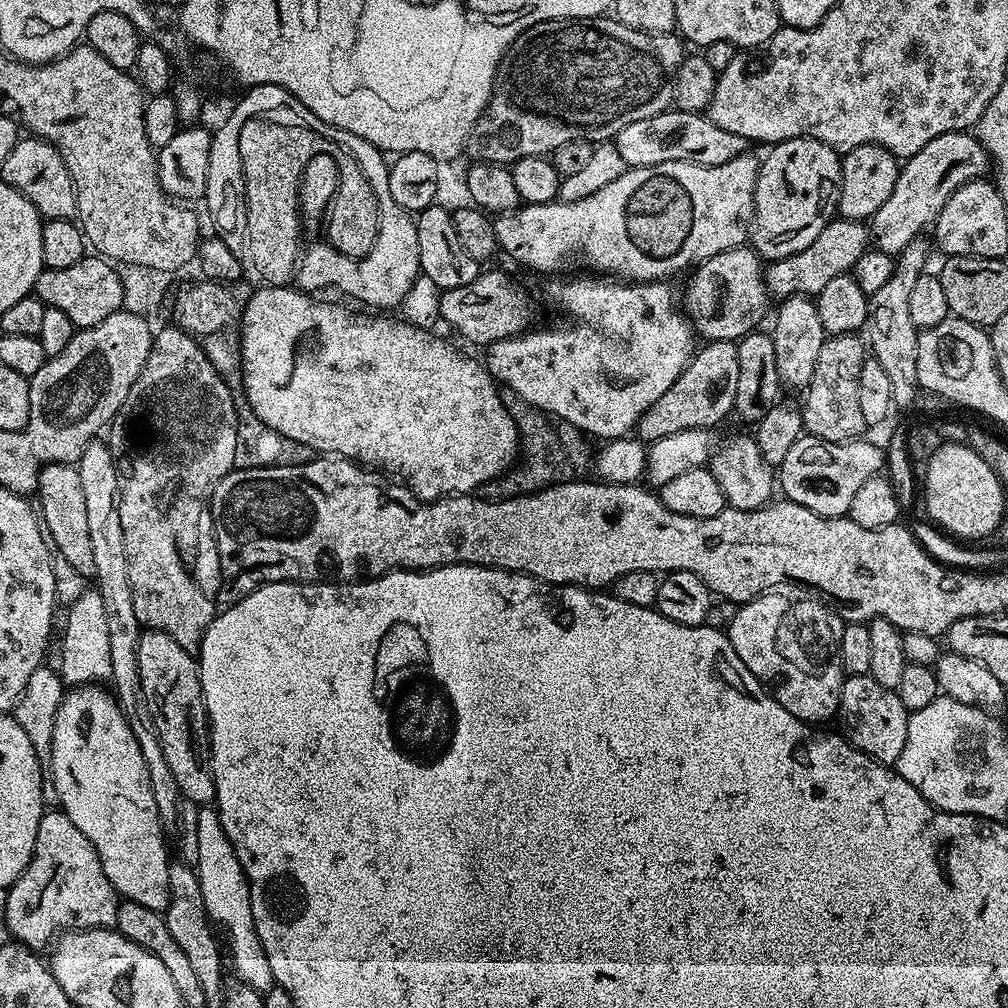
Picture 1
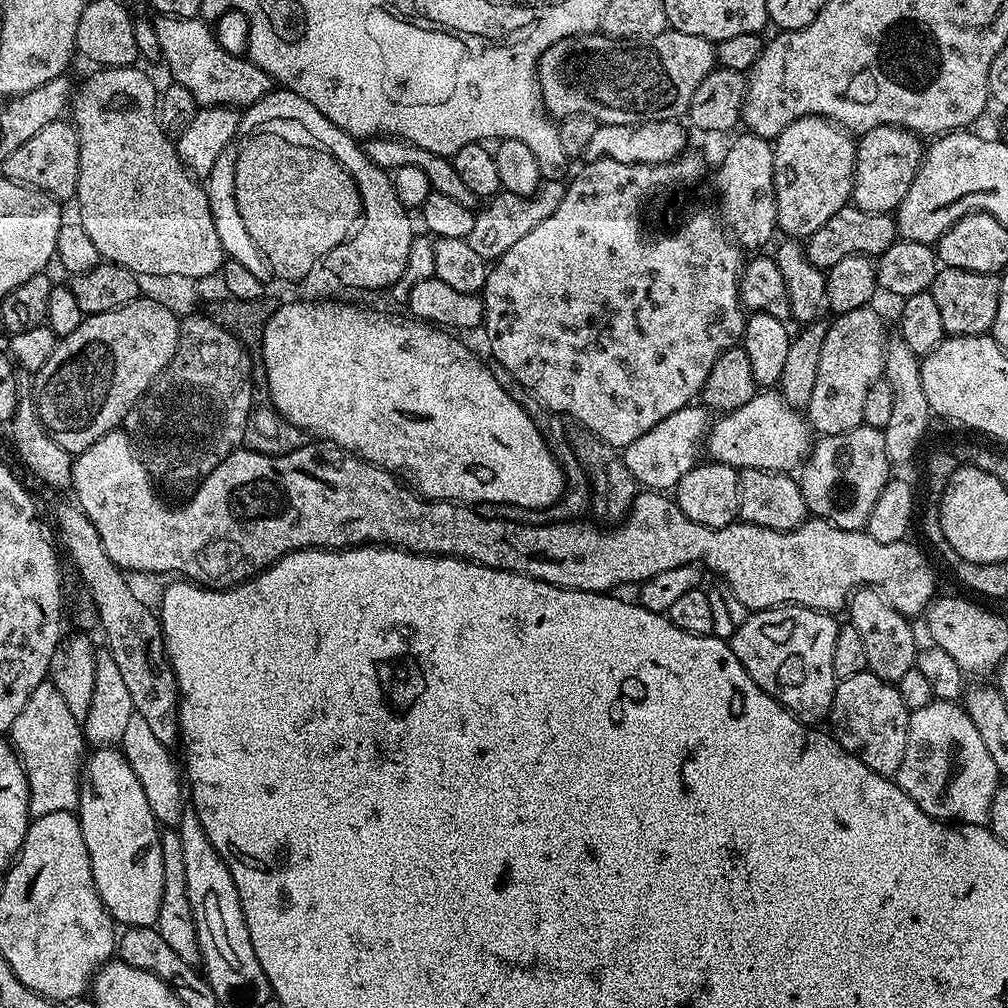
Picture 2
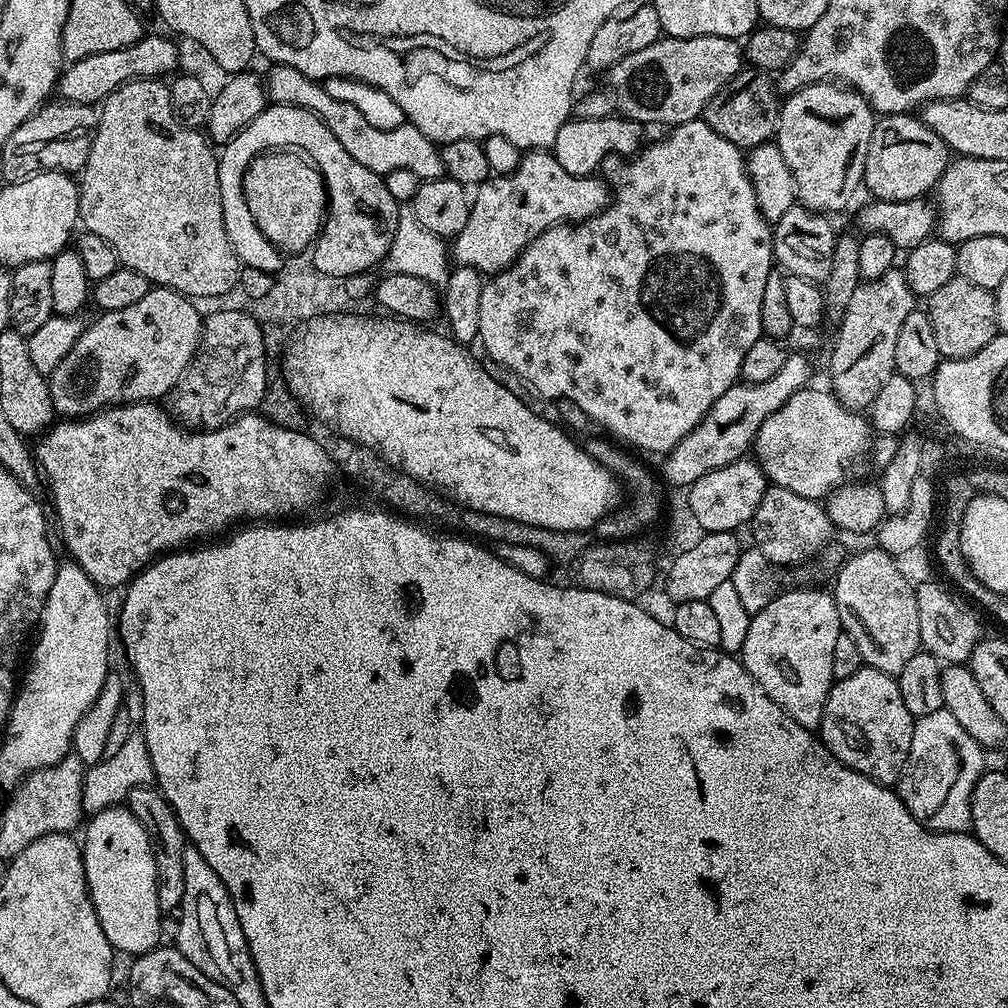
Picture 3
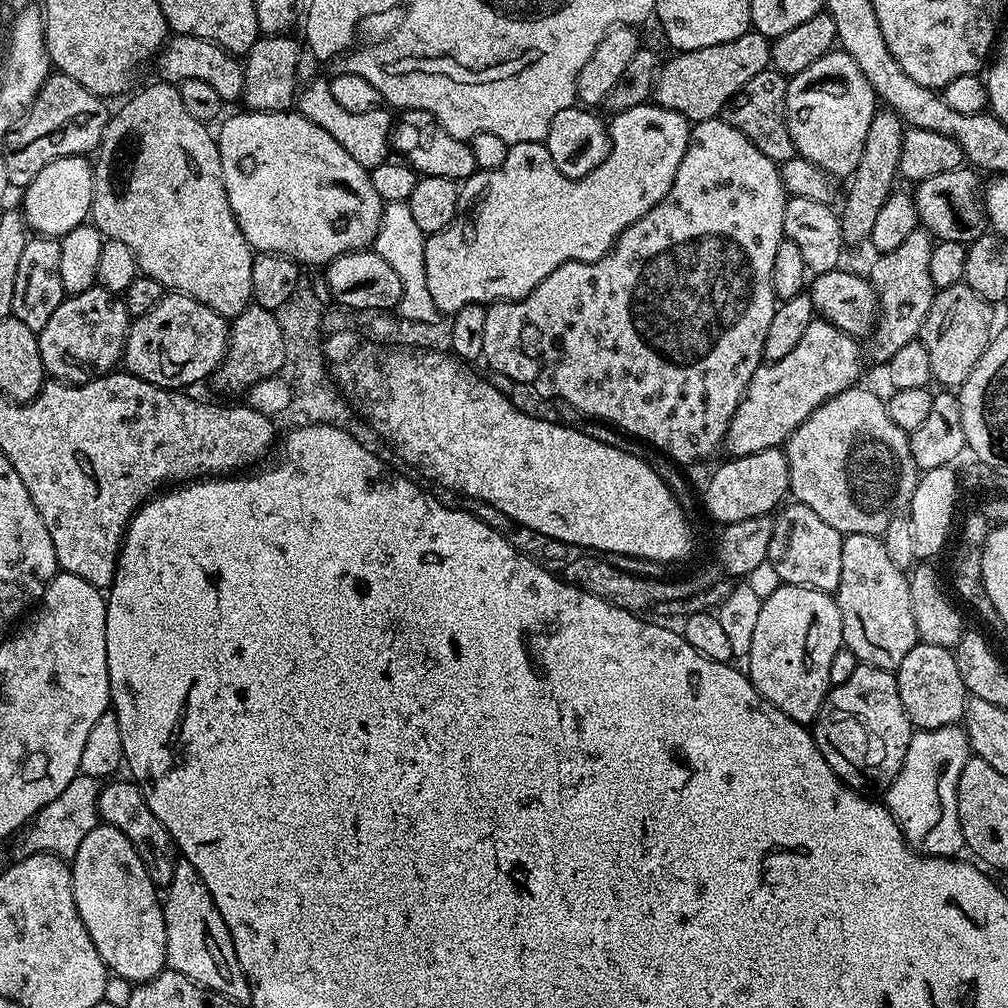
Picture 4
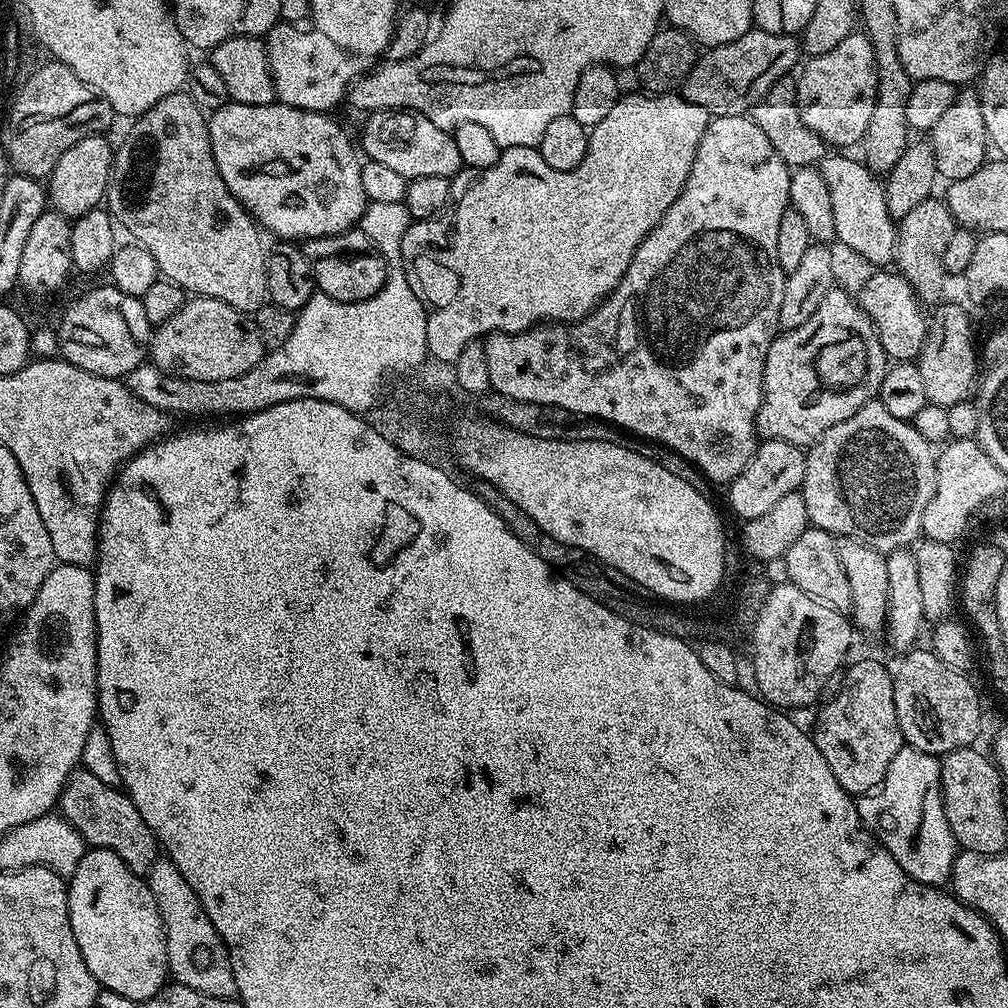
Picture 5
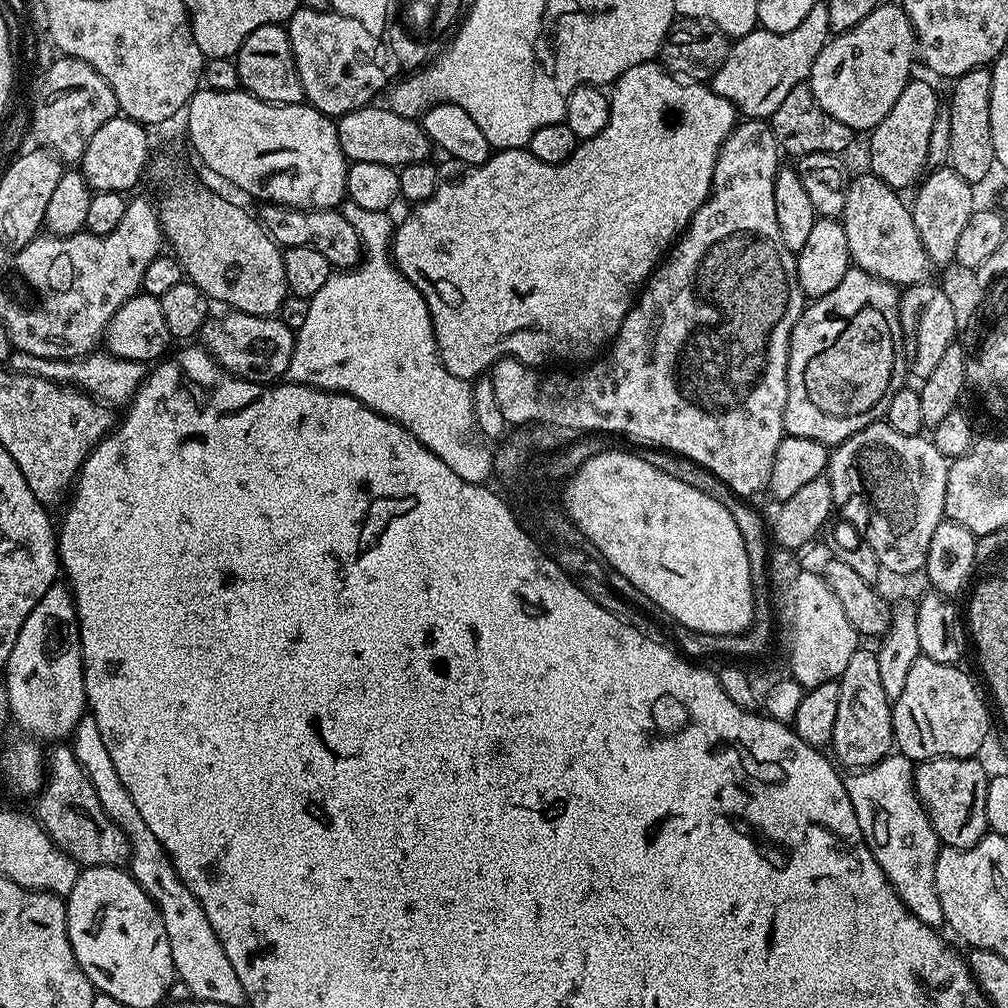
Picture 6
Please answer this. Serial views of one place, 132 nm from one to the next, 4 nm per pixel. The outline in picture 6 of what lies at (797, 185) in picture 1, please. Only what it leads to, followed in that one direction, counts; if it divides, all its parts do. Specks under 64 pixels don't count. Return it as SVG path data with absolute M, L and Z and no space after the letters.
M880 2L858 26L829 39L822 54L818 54L806 83L818 106L822 106L830 118L846 122L853 133L867 133L890 114L890 106L898 102L898 94L908 85L913 75L915 51L916 36L904 9L896 2Z

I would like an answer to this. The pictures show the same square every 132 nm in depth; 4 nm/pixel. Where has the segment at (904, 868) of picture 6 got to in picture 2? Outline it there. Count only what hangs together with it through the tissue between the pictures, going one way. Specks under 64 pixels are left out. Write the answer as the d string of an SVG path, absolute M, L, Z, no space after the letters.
M935 698L926 706L909 711L906 758L896 772L895 779L900 789L932 819L960 824L984 824L994 794L1002 784L1000 771L994 766L994 758L990 758L982 737L978 735L978 729L974 722L970 722L963 707L951 700Z

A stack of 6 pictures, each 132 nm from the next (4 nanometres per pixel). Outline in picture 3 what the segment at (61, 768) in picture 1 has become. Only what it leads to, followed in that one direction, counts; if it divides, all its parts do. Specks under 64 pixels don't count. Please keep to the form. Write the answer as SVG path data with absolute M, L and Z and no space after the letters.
M115 806L95 813L91 817L88 829L82 836L84 853L84 869L88 883L88 897L92 899L94 910L98 914L98 922L102 922L102 934L111 942L117 953L125 952L128 958L135 958L143 952L151 952L161 943L160 915L162 909L158 902L158 886L156 885L156 863L152 853L152 840L146 834L142 822L134 818L127 806Z

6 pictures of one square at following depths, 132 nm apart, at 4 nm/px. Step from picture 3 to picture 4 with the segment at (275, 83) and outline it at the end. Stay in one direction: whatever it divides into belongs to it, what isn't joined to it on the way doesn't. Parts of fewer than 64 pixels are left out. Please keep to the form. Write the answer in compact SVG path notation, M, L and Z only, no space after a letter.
M318 78L312 81L305 89L303 87L299 91L296 110L301 116L306 117L308 121L314 122L322 130L326 130L346 150L346 154L349 154L350 158L354 162L358 162L363 168L374 169L389 159L391 127L394 123L394 118L386 112L388 111L387 109L377 108L362 112L362 114L349 112L334 100L329 79L323 78L322 80Z

